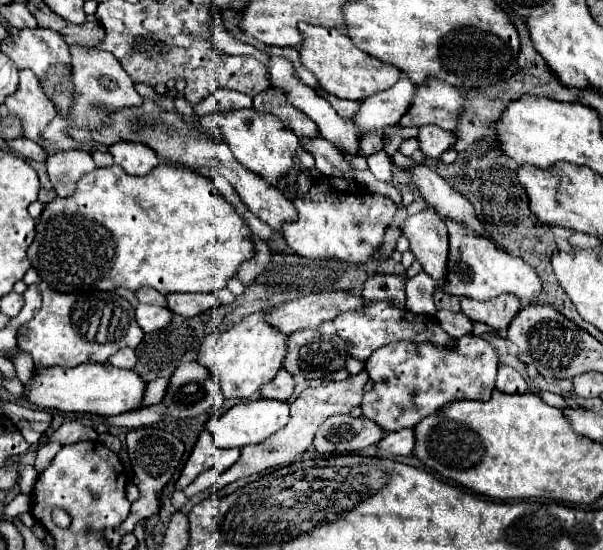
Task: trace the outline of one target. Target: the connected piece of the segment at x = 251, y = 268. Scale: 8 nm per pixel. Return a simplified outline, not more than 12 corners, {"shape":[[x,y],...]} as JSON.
{"shape":[[254,238],[256,256],[244,262],[238,280],[252,286],[270,262],[270,248]]}

